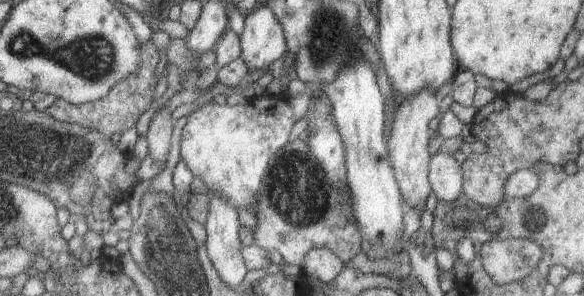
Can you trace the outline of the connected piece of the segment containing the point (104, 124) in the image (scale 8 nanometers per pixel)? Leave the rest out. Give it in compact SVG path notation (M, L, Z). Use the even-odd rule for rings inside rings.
M151 40L144 44L144 60L140 67L140 72L132 75L125 81L117 84L108 94L99 101L92 102L91 105L72 105L62 99L55 99L51 106L44 111L58 121L77 124L80 127L90 128L110 137L115 132L122 134L124 131L133 127L137 118L150 107L151 94L153 94L154 74L153 70L157 68L159 62L159 52Z

